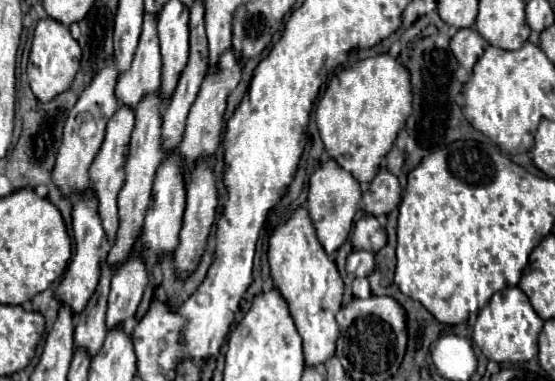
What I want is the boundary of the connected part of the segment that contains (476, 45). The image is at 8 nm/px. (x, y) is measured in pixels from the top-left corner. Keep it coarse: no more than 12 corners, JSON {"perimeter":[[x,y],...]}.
{"perimeter":[[472,27],[450,39],[458,63],[470,73],[484,53],[484,39]]}

